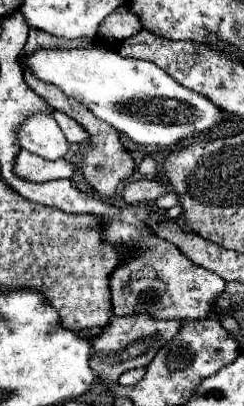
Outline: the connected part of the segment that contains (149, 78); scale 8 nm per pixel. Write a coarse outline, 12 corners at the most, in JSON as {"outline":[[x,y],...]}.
{"outline":[[105,45],[21,53],[139,145],[225,117],[157,65]]}

